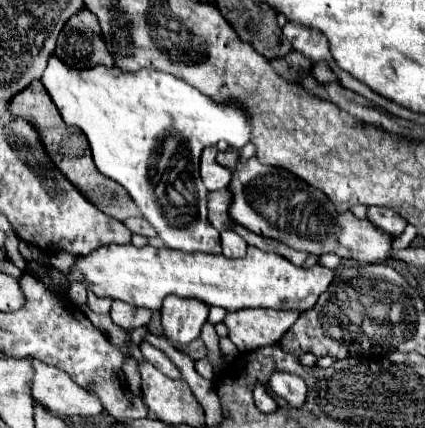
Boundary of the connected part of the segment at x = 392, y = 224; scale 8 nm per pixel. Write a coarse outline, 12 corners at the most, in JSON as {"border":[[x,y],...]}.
{"border":[[369,207],[367,219],[383,233],[399,237],[407,221],[387,207]]}

